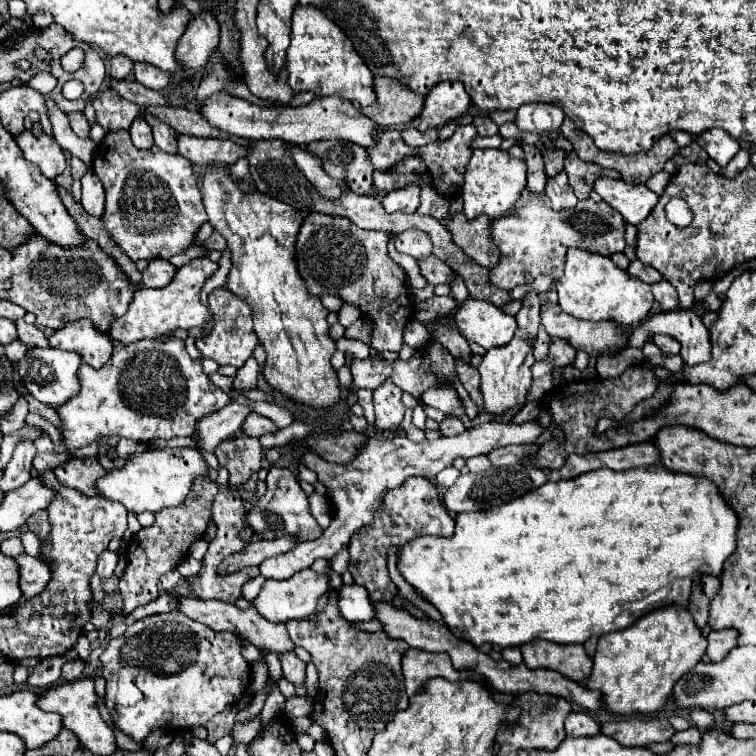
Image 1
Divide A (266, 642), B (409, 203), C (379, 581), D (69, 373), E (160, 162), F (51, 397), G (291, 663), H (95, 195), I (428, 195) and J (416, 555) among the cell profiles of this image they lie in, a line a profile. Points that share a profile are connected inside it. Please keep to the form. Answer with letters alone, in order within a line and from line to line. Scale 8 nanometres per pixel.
A
B
C
D F
E
G
H
I
J

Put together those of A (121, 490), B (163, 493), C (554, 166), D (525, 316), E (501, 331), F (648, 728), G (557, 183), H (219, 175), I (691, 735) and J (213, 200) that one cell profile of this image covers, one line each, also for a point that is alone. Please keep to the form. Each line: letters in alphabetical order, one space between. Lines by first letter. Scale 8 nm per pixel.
A B
C
D
E
F
G
H J
I

